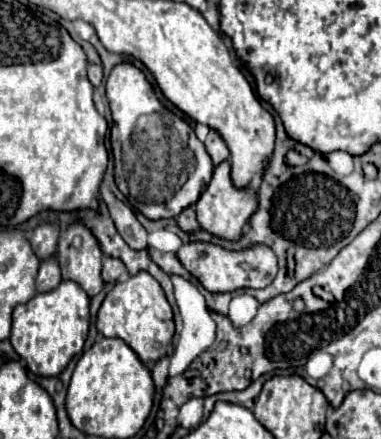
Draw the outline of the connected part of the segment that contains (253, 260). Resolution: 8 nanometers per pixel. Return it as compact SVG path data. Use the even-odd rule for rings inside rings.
M192 241L192 243L184 243L178 249L178 259L212 293L226 293L226 291L236 291L244 287L262 289L264 285L270 285L274 281L278 271L276 255L266 245L252 245L242 251L228 251L214 243Z

